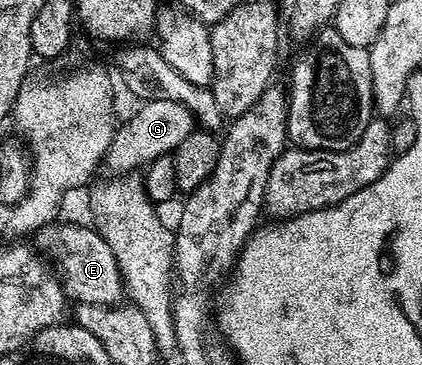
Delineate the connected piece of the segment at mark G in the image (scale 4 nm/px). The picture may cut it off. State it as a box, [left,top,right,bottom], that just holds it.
[101,100,197,175]

